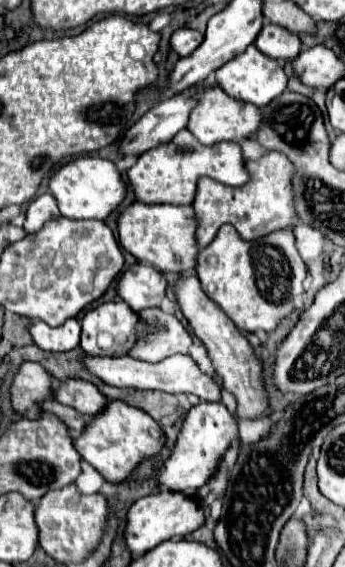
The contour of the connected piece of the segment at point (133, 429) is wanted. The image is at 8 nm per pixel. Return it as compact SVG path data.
M119 400L109 402L109 406L87 424L83 434L75 438L75 446L83 460L89 462L111 484L121 484L127 480L143 460L157 456L163 444L165 436L159 424L151 420L151 416L143 410Z

